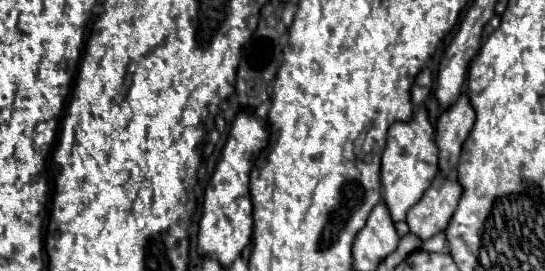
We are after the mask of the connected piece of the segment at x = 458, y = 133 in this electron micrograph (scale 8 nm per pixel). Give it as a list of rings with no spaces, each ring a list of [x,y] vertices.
[[[460,95],[460,99],[438,117],[436,123],[436,145],[440,149],[440,171],[444,175],[452,175],[462,143],[466,141],[472,125],[476,121],[476,113],[468,101],[468,95]]]

